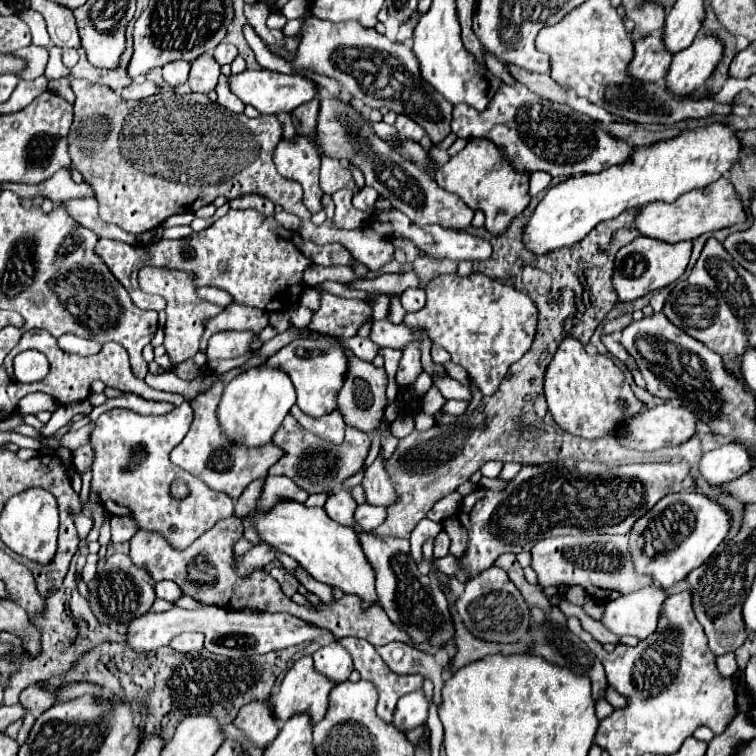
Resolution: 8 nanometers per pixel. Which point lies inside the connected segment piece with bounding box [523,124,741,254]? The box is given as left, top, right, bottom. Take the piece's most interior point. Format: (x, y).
(569, 211)

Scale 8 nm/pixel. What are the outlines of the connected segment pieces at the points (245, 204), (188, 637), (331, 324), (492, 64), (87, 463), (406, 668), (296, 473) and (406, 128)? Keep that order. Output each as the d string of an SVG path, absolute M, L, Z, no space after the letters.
M245 194L245 196L239 196L239 198L233 198L229 202L229 208L233 210L247 210L247 208L253 208L253 210L259 210L261 214L265 216L273 216L273 202L269 202L269 198L263 198L263 196L257 196L257 194Z
M183 632L179 636L175 636L169 646L177 652L195 652L195 650L201 650L203 648L203 640L201 636L193 634L193 632Z
M321 284L315 286L321 294L321 304L313 312L313 318L309 322L309 330L321 332L321 334L339 334L339 336L355 336L359 328L371 318L371 300L347 300L333 296L321 288Z
M485 52L483 56L485 56L485 66L489 68L489 72L493 72L493 74L501 76L501 78L503 78L503 82L507 82L507 84L515 84L515 82L513 82L513 78L511 78L511 74L509 74L509 72L507 72L507 68L503 66L503 62L499 62L491 52Z
M87 442L87 444L83 444L81 448L77 448L77 450L73 450L71 452L73 454L73 466L75 466L75 470L77 470L77 474L85 474L87 472L87 468L91 468L91 464L93 464L93 446L91 446L91 442Z
M389 642L381 648L377 648L377 652L383 656L383 662L397 674L415 674L415 672L419 672L421 676L431 678L433 684L435 684L433 702L439 708L441 688L443 688L443 678L441 678L443 668L435 662L435 656L417 652L415 648L409 648L409 646L399 644L399 642Z
M291 414L285 416L283 424L273 436L273 442L285 450L285 456L269 470L269 474L291 478L307 494L321 494L321 492L333 494L335 490L339 490L349 476L363 470L365 458L371 448L371 438L349 426L345 430L345 440L341 444L321 440L313 432L301 428Z
M397 116L395 128L399 130L399 138L401 138L401 140L419 142L419 140L425 136L425 130L423 130L419 124L415 124L413 120L409 120L407 116Z

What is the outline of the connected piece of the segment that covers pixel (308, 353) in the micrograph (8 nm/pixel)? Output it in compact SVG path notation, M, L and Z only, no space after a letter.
M311 338L309 340L295 340L289 346L285 346L283 350L279 350L277 354L273 354L267 364L279 364L291 376L291 382L297 390L297 406L305 414L319 418L319 416L325 416L325 414L331 414L333 410L337 410L337 394L339 394L341 384L345 382L345 376L347 376L347 356L345 356L343 348L331 346L325 340L311 340Z

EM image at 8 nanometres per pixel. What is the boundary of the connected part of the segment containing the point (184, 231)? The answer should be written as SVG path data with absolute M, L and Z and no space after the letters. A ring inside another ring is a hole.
M175 226L175 228L163 230L163 238L167 238L167 240L181 240L181 238L187 238L189 234L193 234L191 226Z

